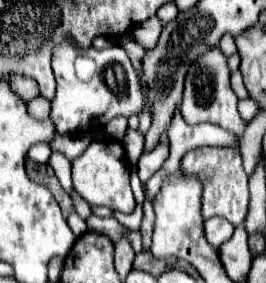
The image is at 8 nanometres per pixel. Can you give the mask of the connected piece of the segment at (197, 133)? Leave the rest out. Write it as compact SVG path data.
M180 111L174 113L174 119L170 121L168 129L168 145L170 145L170 155L166 163L146 182L146 196L151 199L157 195L162 186L164 177L171 175L178 169L180 159L186 151L194 147L204 147L204 145L216 145L216 147L238 147L240 137L234 135L232 131L226 131L218 125L212 123L200 123L200 125L188 125Z

